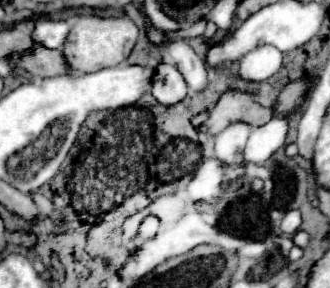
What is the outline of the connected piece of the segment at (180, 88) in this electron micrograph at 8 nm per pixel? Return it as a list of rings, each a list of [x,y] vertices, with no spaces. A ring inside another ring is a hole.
[[[160,63],[158,75],[152,83],[152,95],[156,97],[156,101],[164,107],[176,105],[186,97],[186,89],[186,81],[178,73],[178,69],[174,69],[174,65]]]

